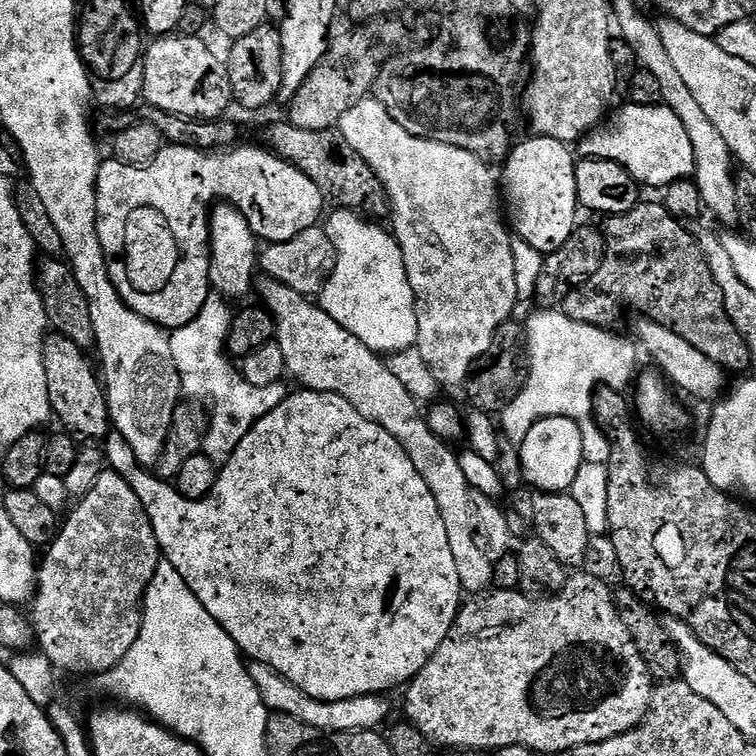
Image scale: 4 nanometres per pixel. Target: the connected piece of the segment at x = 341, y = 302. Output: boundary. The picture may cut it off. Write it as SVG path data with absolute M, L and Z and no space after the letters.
M336 210L326 220L326 231L336 251L336 269L324 284L318 303L331 323L345 327L377 354L405 352L416 347L416 295L406 274L406 262L395 236L387 227L355 210Z

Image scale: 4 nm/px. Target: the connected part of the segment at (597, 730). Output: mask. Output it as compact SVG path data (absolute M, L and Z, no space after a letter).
M573 571L564 589L555 596L537 598L519 590L488 590L477 595L480 596L477 600L472 600L469 604L467 601L456 616L452 633L444 639L442 646L438 646L430 662L426 662L424 670L407 685L408 693L404 696L407 723L413 724L433 745L441 744L444 748L477 748L478 751L484 752L487 748L495 750L502 746L526 746L538 754L544 754L544 752L562 754L571 748L601 744L610 738L618 738L622 734L635 730L648 715L648 707L654 691L654 679L632 640L629 621L625 617L624 620L620 617L620 612L612 601L611 590L598 577L584 571Z

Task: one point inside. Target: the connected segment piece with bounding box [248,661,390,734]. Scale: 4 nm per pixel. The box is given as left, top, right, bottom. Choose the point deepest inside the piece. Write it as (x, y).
(365, 713)

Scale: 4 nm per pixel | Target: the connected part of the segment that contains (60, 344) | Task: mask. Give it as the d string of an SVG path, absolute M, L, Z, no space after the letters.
M52 334L44 341L46 390L50 390L53 417L57 421L60 419L59 427L73 437L84 442L100 442L110 432L108 397L101 377L94 364L92 369L88 356L85 349L74 346L74 342L70 342L70 338L65 336Z

